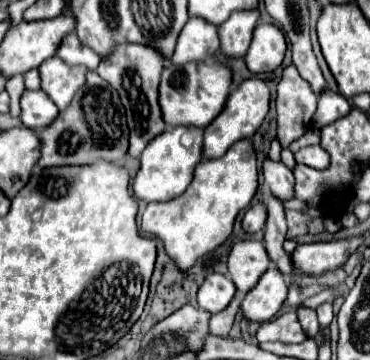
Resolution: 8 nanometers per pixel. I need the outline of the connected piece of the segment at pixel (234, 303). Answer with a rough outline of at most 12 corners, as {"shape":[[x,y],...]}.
{"shape":[[241,294],[225,310],[211,316],[209,330],[227,338],[239,312]]}

